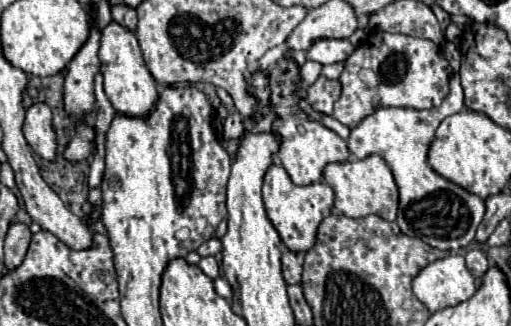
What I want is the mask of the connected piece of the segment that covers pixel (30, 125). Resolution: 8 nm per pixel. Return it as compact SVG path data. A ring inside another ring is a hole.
M33 104L25 112L23 136L27 144L43 158L51 160L55 156L55 132L51 126L51 108L47 104Z

